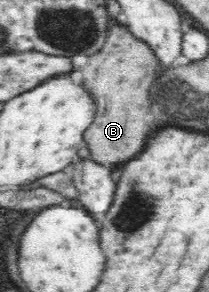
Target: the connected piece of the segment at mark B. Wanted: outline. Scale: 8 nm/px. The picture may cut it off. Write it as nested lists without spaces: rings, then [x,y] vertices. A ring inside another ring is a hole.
[[[124,24],[123,26],[109,26],[103,47],[96,54],[88,56],[87,64],[82,66],[79,72],[84,79],[84,89],[88,90],[88,95],[96,104],[96,114],[92,124],[84,131],[85,144],[90,151],[89,158],[92,161],[106,166],[106,164],[124,162],[124,158],[128,158],[129,161],[135,157],[134,154],[138,154],[142,146],[140,142],[144,142],[144,134],[152,130],[144,116],[150,112],[150,106],[152,106],[152,102],[148,102],[148,89],[152,86],[157,65],[158,59],[148,47],[148,43],[134,37]]]

